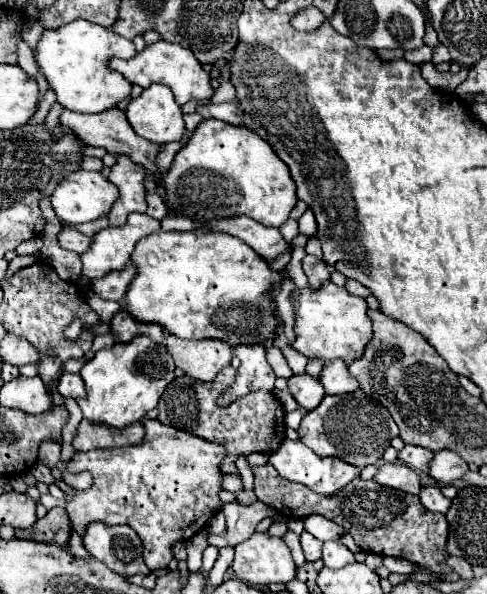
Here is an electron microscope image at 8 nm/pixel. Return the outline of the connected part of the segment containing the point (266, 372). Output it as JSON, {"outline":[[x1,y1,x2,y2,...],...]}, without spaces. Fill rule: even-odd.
{"outline":[[239,344,235,348,235,354,241,360,241,366,237,370,237,380,233,388,227,390,219,398,219,404,225,406,231,400,235,400,241,394,249,394,253,390,273,390,275,384,275,372,267,362,267,344]]}

